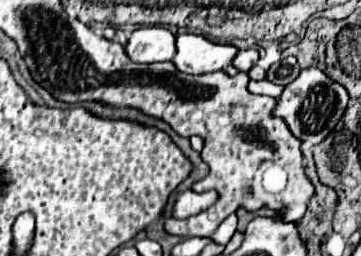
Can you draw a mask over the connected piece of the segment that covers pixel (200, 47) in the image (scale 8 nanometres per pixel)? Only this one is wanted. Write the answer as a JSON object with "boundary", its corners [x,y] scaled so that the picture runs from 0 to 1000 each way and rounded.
{"boundary":[[[490,137],[490,215],[479,230],[485,262],[518,293],[557,293],[623,270],[662,207],[645,176],[584,168],[557,137]]]}

